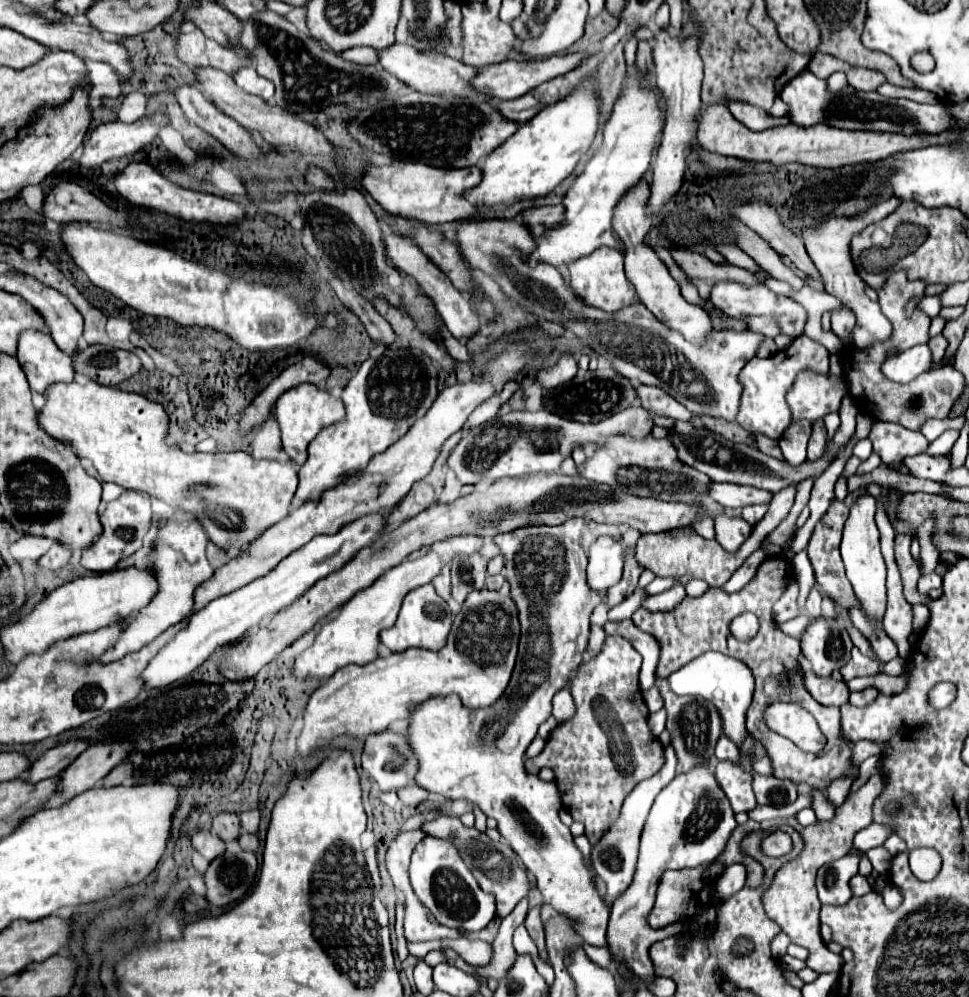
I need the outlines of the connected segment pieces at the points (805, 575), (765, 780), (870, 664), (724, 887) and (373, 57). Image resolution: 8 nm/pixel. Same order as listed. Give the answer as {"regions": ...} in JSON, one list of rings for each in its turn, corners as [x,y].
{"regions":[[[[805,551],[797,553],[795,559],[793,559],[793,563],[791,563],[791,567],[793,567],[795,579],[799,581],[799,587],[801,587],[801,591],[799,591],[799,599],[797,599],[797,605],[799,605],[799,609],[803,609],[809,591],[815,587],[815,575],[813,575],[813,567],[811,567],[811,563],[809,563],[807,553],[805,553]]],[[[753,775],[753,791],[759,805],[783,807],[797,799],[797,787],[791,781],[783,781],[777,777]]],[[[857,647],[851,650],[851,661],[840,670],[843,679],[849,681],[855,677],[872,676],[880,672],[880,663],[873,659],[867,659],[859,653]]],[[[739,863],[731,865],[731,867],[725,871],[725,875],[723,875],[723,877],[719,879],[719,883],[717,883],[717,895],[719,895],[721,901],[733,897],[733,895],[745,885],[745,873],[747,873],[745,867],[739,865]]],[[[351,47],[345,53],[341,53],[343,59],[359,65],[373,65],[377,63],[377,49],[373,47]]]]}

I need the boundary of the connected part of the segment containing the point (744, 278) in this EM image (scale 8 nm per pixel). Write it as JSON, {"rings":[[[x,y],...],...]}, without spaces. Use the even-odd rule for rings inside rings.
{"rings":[[[669,249],[671,257],[675,259],[675,263],[691,277],[691,279],[703,279],[703,281],[711,281],[711,283],[719,283],[719,281],[733,281],[733,283],[741,283],[743,287],[755,287],[755,285],[765,285],[769,279],[767,271],[759,271],[759,273],[751,273],[747,269],[735,267],[731,263],[713,263],[709,261],[705,255],[695,253],[695,251],[687,251],[687,249]]]}

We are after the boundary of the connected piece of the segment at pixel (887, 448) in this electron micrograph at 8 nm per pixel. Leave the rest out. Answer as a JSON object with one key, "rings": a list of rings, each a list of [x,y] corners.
{"rings":[[[883,421],[873,423],[869,439],[873,443],[873,453],[877,453],[883,463],[901,463],[907,455],[925,453],[929,447],[929,441],[921,433]]]}

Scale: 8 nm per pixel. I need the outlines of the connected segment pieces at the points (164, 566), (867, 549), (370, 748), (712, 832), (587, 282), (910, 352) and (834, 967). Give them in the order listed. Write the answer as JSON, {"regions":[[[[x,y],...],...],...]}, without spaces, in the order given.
{"regions":[[[[177,511],[173,519],[165,521],[165,525],[157,531],[157,541],[155,541],[157,557],[155,557],[155,561],[149,563],[153,567],[153,571],[157,573],[159,593],[151,599],[149,607],[143,607],[135,617],[127,619],[129,627],[121,633],[115,647],[109,649],[101,657],[105,663],[121,659],[127,653],[139,651],[141,647],[145,647],[153,639],[157,639],[165,629],[179,623],[181,619],[185,619],[191,613],[195,589],[213,575],[213,567],[209,565],[209,561],[205,557],[207,541],[209,541],[207,533],[203,531],[203,527],[199,525],[199,521],[193,515]]],[[[863,495],[857,505],[851,509],[845,529],[843,529],[843,541],[841,541],[841,557],[847,569],[847,579],[853,585],[853,591],[861,603],[861,609],[865,617],[871,623],[881,623],[885,615],[887,605],[887,593],[885,593],[885,561],[879,549],[879,531],[875,525],[875,499],[871,495]]],[[[383,731],[371,735],[363,751],[363,769],[377,781],[381,791],[401,789],[415,783],[417,757],[403,733]]],[[[709,763],[697,765],[693,771],[677,775],[665,789],[661,789],[641,833],[641,849],[633,883],[623,895],[615,899],[611,909],[607,939],[613,951],[615,967],[619,967],[619,961],[623,961],[641,981],[655,977],[647,953],[649,947],[655,941],[679,934],[684,928],[683,924],[672,924],[661,929],[651,929],[647,925],[645,917],[655,903],[655,889],[663,871],[711,863],[725,849],[735,825],[735,813],[729,807],[729,799],[721,791]]],[[[599,247],[591,255],[585,255],[585,259],[577,259],[577,263],[569,263],[569,283],[573,291],[589,305],[601,307],[607,313],[615,313],[623,309],[623,305],[633,305],[635,295],[633,295],[633,283],[625,277],[623,271],[623,255],[615,253],[611,247]]],[[[915,345],[903,353],[899,353],[897,357],[891,357],[887,359],[883,365],[881,365],[881,373],[895,381],[895,383],[909,383],[913,381],[917,375],[925,373],[925,371],[931,371],[931,369],[937,369],[941,367],[941,361],[939,363],[931,363],[931,351],[927,345]]],[[[877,773],[863,787],[859,787],[855,793],[849,793],[845,803],[837,809],[833,821],[817,821],[815,825],[801,827],[795,817],[789,817],[789,819],[781,819],[779,823],[775,823],[775,825],[781,825],[781,823],[795,825],[795,829],[799,831],[799,835],[803,839],[803,849],[795,859],[787,861],[783,867],[777,869],[769,889],[765,889],[765,893],[763,893],[763,907],[765,907],[767,915],[781,927],[781,931],[789,935],[791,943],[801,945],[809,951],[807,967],[811,967],[817,973],[835,973],[843,965],[843,957],[829,951],[821,939],[821,933],[819,933],[821,901],[819,901],[817,889],[815,889],[817,869],[821,865],[825,865],[827,861],[835,861],[841,855],[845,855],[845,851],[849,851],[853,847],[853,835],[873,821],[871,807],[873,807],[873,801],[883,791],[883,783],[885,783],[885,777],[881,773]]]]}

